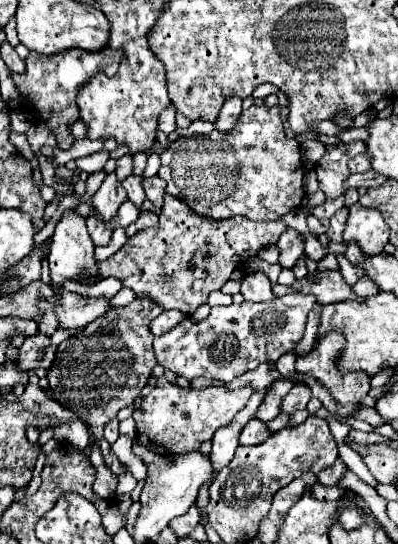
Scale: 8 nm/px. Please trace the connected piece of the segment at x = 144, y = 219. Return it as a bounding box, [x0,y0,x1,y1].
[125,211,157,237]

